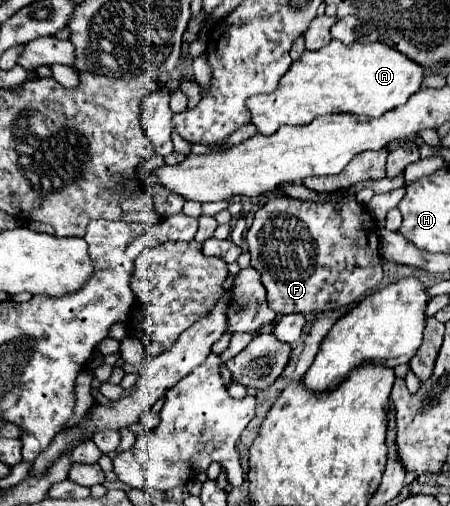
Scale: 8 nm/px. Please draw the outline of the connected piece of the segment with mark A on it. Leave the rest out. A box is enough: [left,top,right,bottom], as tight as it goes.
[247,40,425,134]

